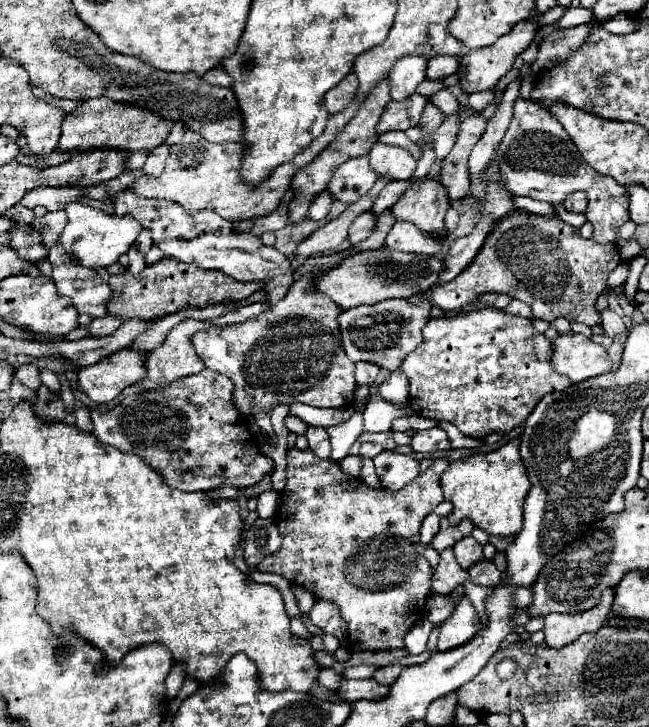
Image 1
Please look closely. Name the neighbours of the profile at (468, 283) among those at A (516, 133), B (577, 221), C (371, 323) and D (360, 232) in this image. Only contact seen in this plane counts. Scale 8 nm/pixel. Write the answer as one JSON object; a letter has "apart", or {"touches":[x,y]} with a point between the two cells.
{"A":{"touches":[603,242]},"B":{"touches":[564,222]},"C":{"touches":[428,300]},"D":"apart"}

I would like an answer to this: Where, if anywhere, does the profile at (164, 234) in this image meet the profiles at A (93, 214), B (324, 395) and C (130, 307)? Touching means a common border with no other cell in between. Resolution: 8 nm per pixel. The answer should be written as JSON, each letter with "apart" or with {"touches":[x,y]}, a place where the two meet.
{"A":{"touches":[133,217]},"B":{"touches":[283,296]},"C":{"touches":[215,269]}}

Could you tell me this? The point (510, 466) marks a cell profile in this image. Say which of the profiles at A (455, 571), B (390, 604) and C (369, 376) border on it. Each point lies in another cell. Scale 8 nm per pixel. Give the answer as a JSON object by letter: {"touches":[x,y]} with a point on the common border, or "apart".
{"A":"apart","B":{"touches":[439,481]},"C":"apart"}

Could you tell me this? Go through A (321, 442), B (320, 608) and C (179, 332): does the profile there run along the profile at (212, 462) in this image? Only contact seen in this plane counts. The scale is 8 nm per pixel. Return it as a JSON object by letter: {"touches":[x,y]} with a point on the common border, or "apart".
{"A":"apart","B":"apart","C":{"touches":[175,380]}}

